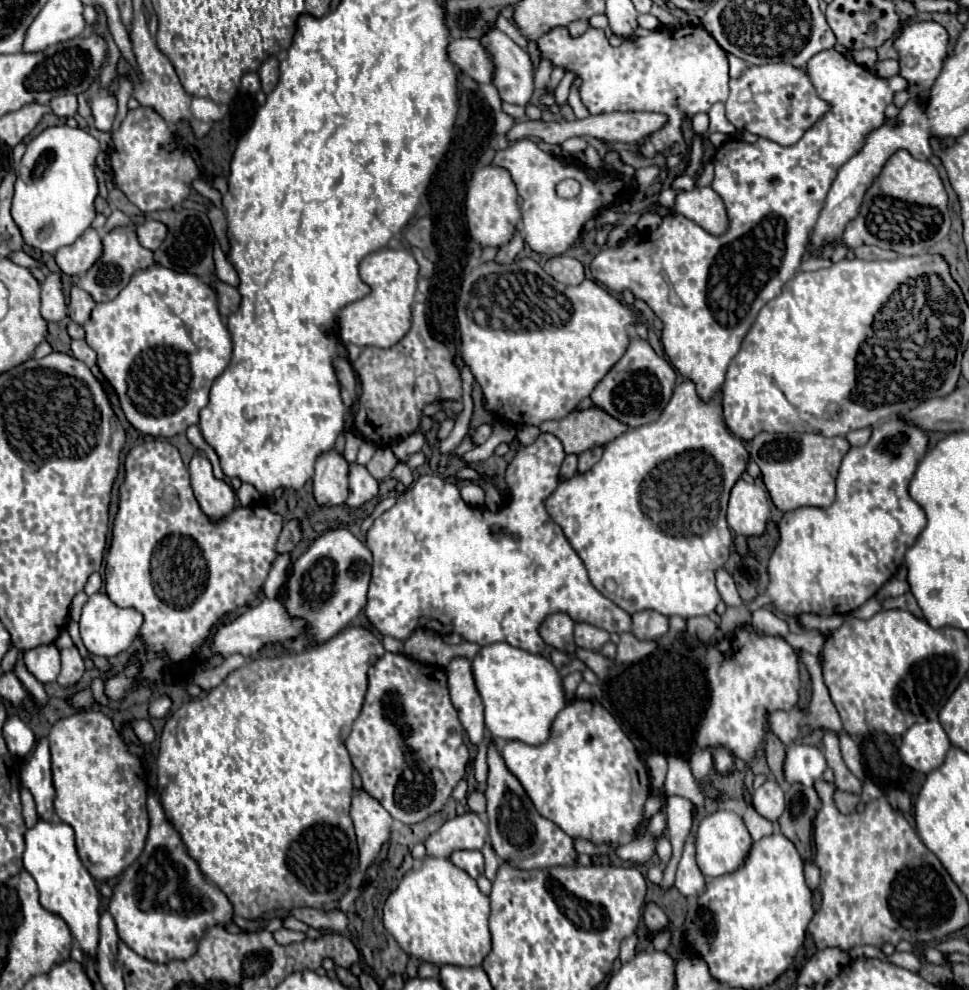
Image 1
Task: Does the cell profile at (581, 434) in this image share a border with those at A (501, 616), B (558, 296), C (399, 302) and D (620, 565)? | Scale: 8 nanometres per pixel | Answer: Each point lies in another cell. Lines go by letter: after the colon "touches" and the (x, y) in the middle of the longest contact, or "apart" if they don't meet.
A: touches (557, 439)
B: touches (557, 419)
C: apart
D: touches (615, 438)

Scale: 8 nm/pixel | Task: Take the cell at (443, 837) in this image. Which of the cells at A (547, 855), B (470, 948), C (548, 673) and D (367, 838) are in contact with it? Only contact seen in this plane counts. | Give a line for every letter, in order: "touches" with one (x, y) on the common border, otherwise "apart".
A: touches (487, 827)
B: touches (438, 856)
C: apart
D: apart

